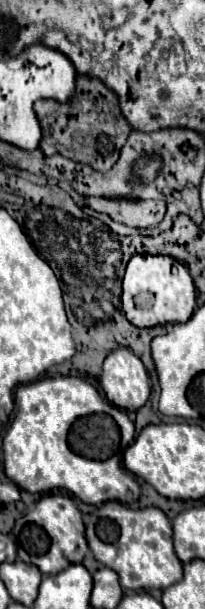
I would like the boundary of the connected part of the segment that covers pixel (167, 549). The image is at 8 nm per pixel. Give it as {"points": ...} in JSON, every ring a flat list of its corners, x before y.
{"points":[[108,501,88,515,86,537,96,561,114,569,120,577,120,585,126,589,166,589,184,577,182,563,174,553,172,523,156,507,130,509,120,501]]}

